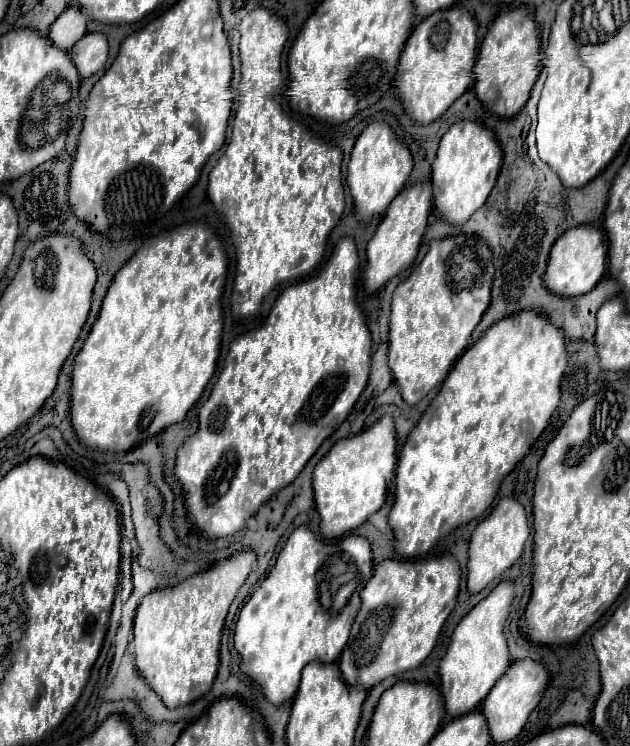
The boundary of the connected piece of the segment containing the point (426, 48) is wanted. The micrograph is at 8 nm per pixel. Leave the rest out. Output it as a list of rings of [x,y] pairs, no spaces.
[[[447,8],[427,16],[405,42],[403,54],[399,58],[395,86],[397,94],[407,110],[407,114],[419,124],[431,124],[437,120],[473,82],[473,66],[477,60],[477,22],[465,8]]]

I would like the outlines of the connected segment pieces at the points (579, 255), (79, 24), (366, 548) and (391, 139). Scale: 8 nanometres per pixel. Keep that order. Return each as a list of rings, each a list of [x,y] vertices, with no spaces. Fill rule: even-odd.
[[[583,224],[569,228],[551,248],[547,270],[545,270],[545,286],[559,296],[583,296],[595,288],[595,284],[605,274],[607,262],[607,240],[601,228]]]
[[[69,6],[51,26],[49,40],[61,50],[71,50],[87,34],[87,14],[79,6]]]
[[[299,526],[291,532],[287,544],[277,556],[273,570],[241,608],[233,638],[233,646],[241,656],[241,670],[263,686],[265,698],[271,704],[279,706],[295,696],[301,670],[309,662],[313,660],[335,662],[339,658],[361,608],[359,594],[371,580],[371,574],[373,574],[373,558],[367,538],[345,536],[339,542],[323,542],[307,526]]]
[[[385,122],[369,124],[357,138],[351,160],[347,166],[347,186],[355,200],[355,210],[361,220],[371,220],[373,216],[385,214],[391,200],[403,188],[407,176],[411,174],[413,158],[407,146],[395,136],[395,132]]]

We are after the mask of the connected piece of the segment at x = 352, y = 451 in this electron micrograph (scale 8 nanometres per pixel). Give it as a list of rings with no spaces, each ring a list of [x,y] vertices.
[[[381,416],[367,430],[343,438],[333,444],[327,456],[315,466],[313,490],[315,506],[321,516],[321,532],[325,538],[337,538],[361,526],[387,500],[397,466],[397,438],[391,416]]]

